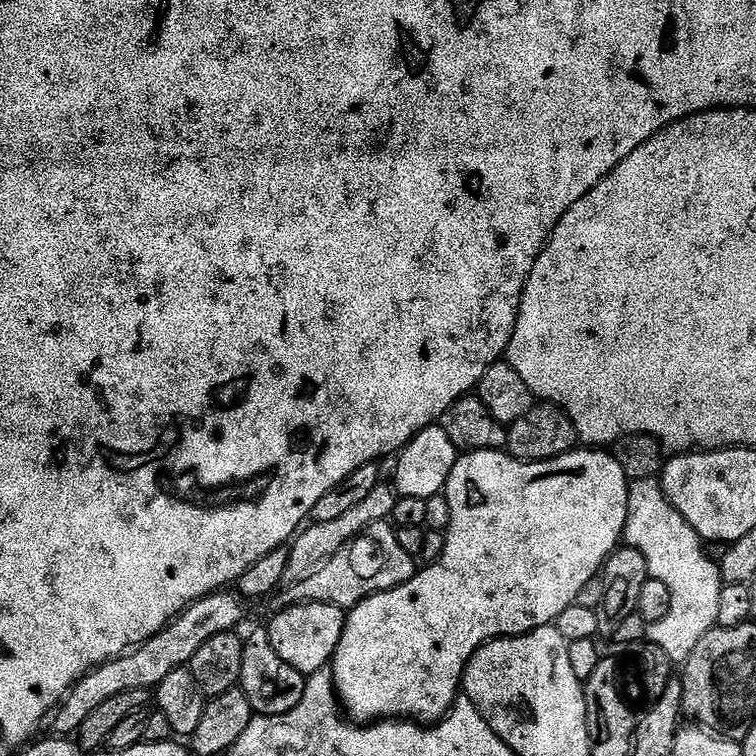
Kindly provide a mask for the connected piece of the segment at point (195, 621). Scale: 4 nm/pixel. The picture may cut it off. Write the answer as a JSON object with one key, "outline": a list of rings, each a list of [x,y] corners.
{"outline":[[[221,590],[211,596],[195,600],[188,609],[175,620],[168,623],[154,638],[139,645],[123,656],[107,660],[97,668],[87,672],[82,679],[69,690],[62,703],[51,713],[50,724],[57,737],[68,738],[79,733],[82,722],[102,706],[102,702],[114,698],[114,694],[126,694],[130,690],[143,688],[154,690],[174,670],[191,665],[194,654],[198,654],[198,646],[202,642],[210,642],[214,634],[222,634],[239,629],[244,620],[245,601],[235,591]]]}

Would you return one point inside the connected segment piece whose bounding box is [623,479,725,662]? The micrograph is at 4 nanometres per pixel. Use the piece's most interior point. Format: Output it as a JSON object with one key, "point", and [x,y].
{"point":[674,552]}

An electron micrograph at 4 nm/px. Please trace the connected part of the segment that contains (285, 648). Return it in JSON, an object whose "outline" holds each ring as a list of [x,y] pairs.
{"outline":[[[317,600],[289,604],[281,609],[281,612],[266,624],[270,634],[270,646],[274,646],[274,651],[305,678],[329,667],[332,656],[338,650],[338,642],[342,638],[346,619],[345,609],[339,608],[336,604]]]}

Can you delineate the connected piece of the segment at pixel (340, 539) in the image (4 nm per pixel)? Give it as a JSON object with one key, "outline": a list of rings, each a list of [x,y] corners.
{"outline":[[[382,482],[378,486],[374,486],[373,492],[365,500],[358,502],[358,506],[351,508],[347,514],[342,514],[342,518],[331,522],[309,523],[291,541],[283,583],[291,586],[310,578],[313,574],[318,574],[318,570],[322,570],[322,566],[326,566],[326,562],[330,562],[330,558],[334,558],[334,554],[338,554],[338,550],[342,550],[342,546],[346,546],[362,530],[366,530],[366,526],[388,520],[394,510],[396,499],[398,499],[398,493],[395,487],[391,483]]]}

